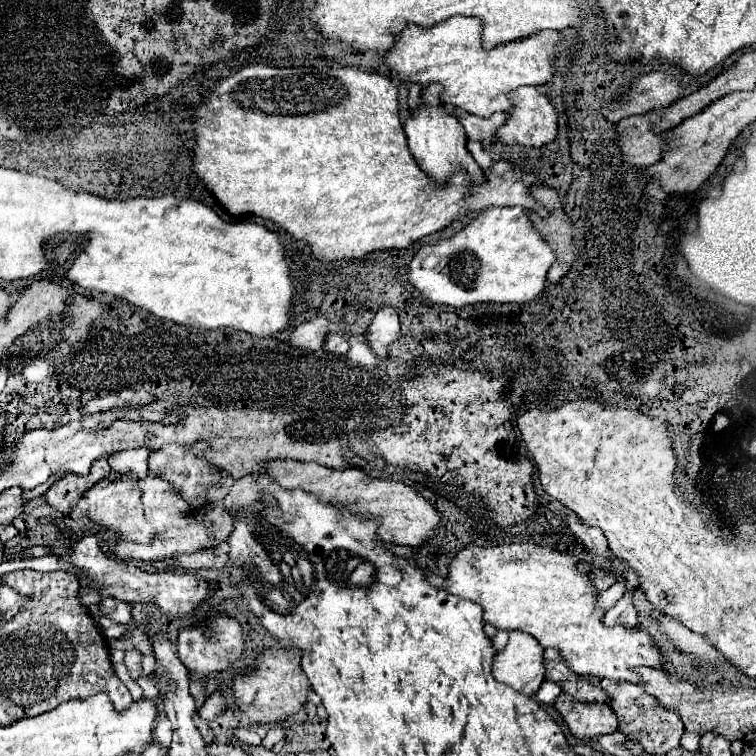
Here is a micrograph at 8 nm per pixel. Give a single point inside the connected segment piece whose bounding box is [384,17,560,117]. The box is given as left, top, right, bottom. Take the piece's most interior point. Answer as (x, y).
(475, 80)

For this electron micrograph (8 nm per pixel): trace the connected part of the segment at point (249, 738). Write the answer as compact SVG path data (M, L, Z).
M236 729L236 739L240 739L242 745L254 745L258 747L262 743L262 737L256 733L256 731L250 731L250 729Z

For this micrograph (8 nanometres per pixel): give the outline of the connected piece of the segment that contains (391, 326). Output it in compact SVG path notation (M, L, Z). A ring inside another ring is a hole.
M380 307L368 327L368 343L372 351L378 357L386 357L388 345L398 339L400 333L400 321L398 321L398 311L394 307Z

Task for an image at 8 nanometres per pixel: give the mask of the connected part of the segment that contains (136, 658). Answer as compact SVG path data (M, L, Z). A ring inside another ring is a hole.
M130 649L124 655L124 665L126 665L126 669L128 669L132 679L140 677L140 659L142 659L142 653L136 651L136 649Z

